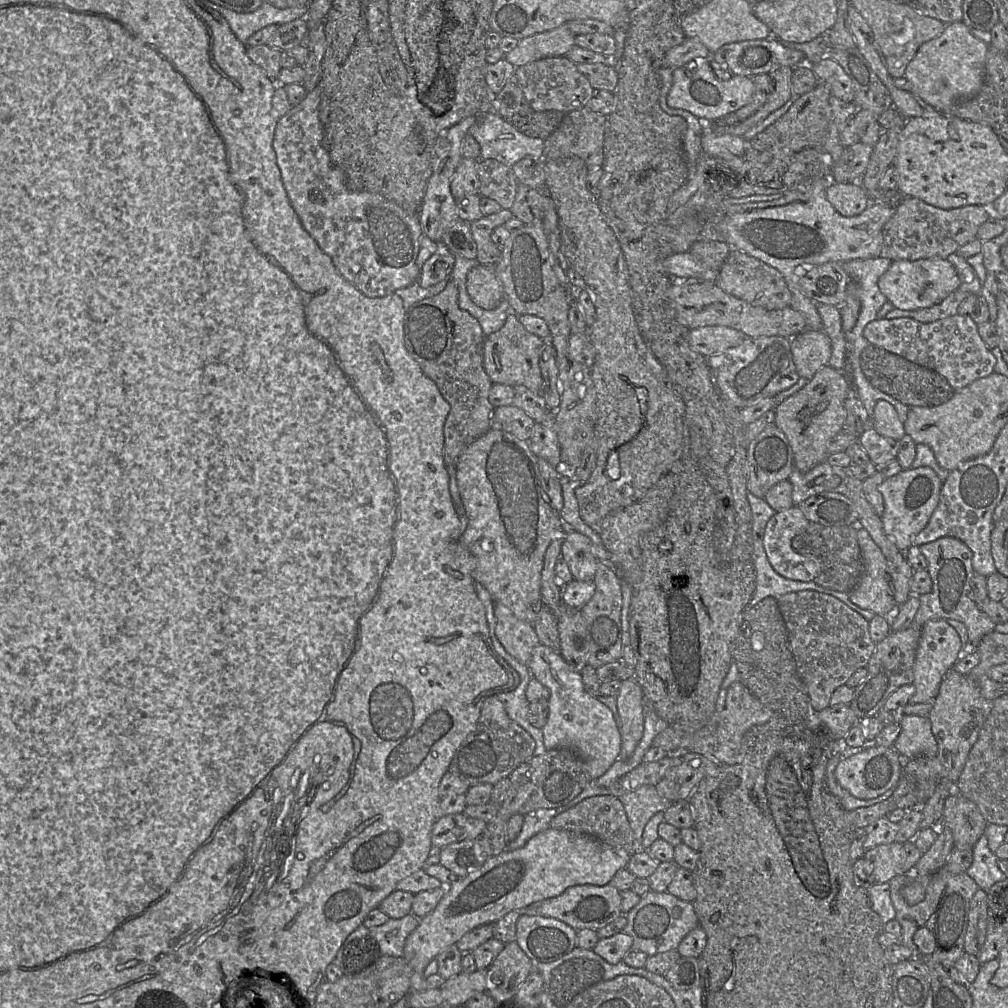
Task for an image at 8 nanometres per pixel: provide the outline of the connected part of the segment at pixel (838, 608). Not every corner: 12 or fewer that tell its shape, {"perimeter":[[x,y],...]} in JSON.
{"perimeter":[[816,591],[776,599],[812,707],[866,668],[869,621]]}

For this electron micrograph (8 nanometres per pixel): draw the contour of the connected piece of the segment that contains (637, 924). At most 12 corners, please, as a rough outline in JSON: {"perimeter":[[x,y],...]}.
{"perimeter":[[648,891],[626,914],[632,951],[677,950],[693,904]]}

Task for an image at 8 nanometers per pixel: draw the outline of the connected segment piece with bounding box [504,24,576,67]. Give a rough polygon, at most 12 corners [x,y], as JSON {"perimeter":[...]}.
{"perimeter":[[567,24],[519,40],[504,59],[520,67],[567,56],[575,37]]}

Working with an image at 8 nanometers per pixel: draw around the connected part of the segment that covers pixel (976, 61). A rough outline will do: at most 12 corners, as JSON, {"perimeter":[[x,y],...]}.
{"perimeter":[[962,21],[920,46],[904,76],[938,112],[975,97],[988,48]]}

